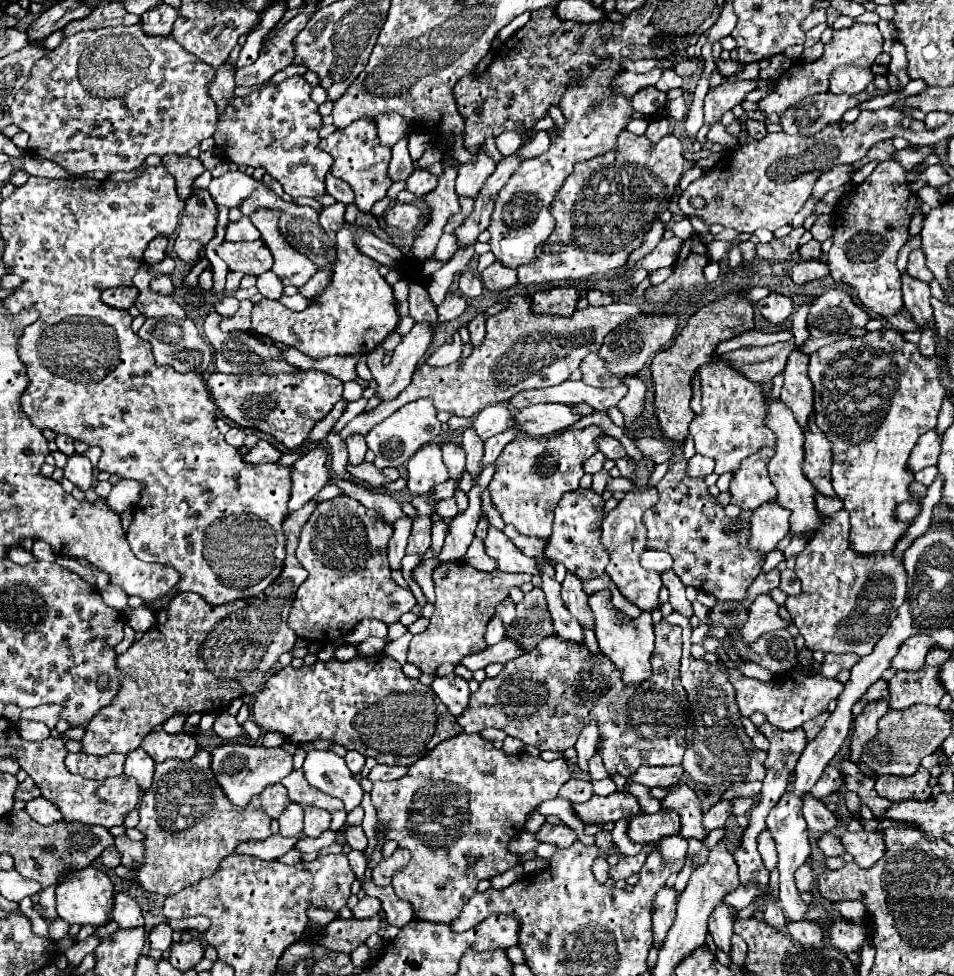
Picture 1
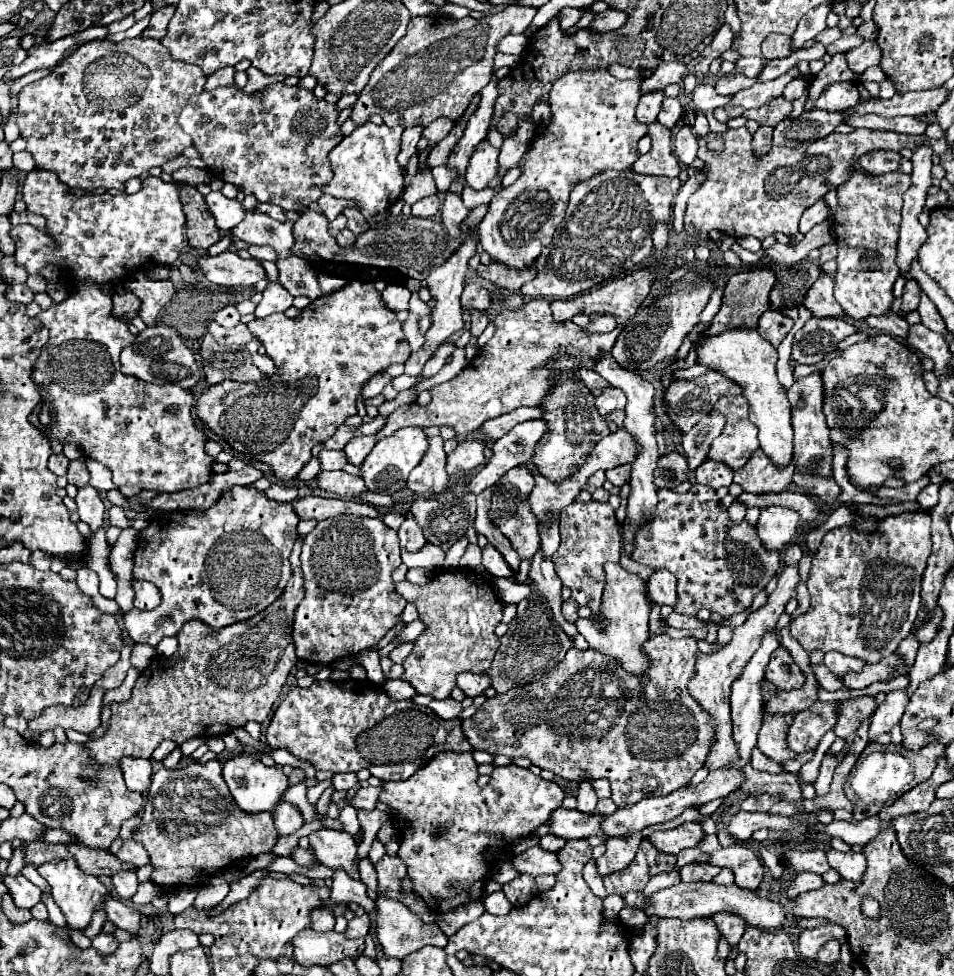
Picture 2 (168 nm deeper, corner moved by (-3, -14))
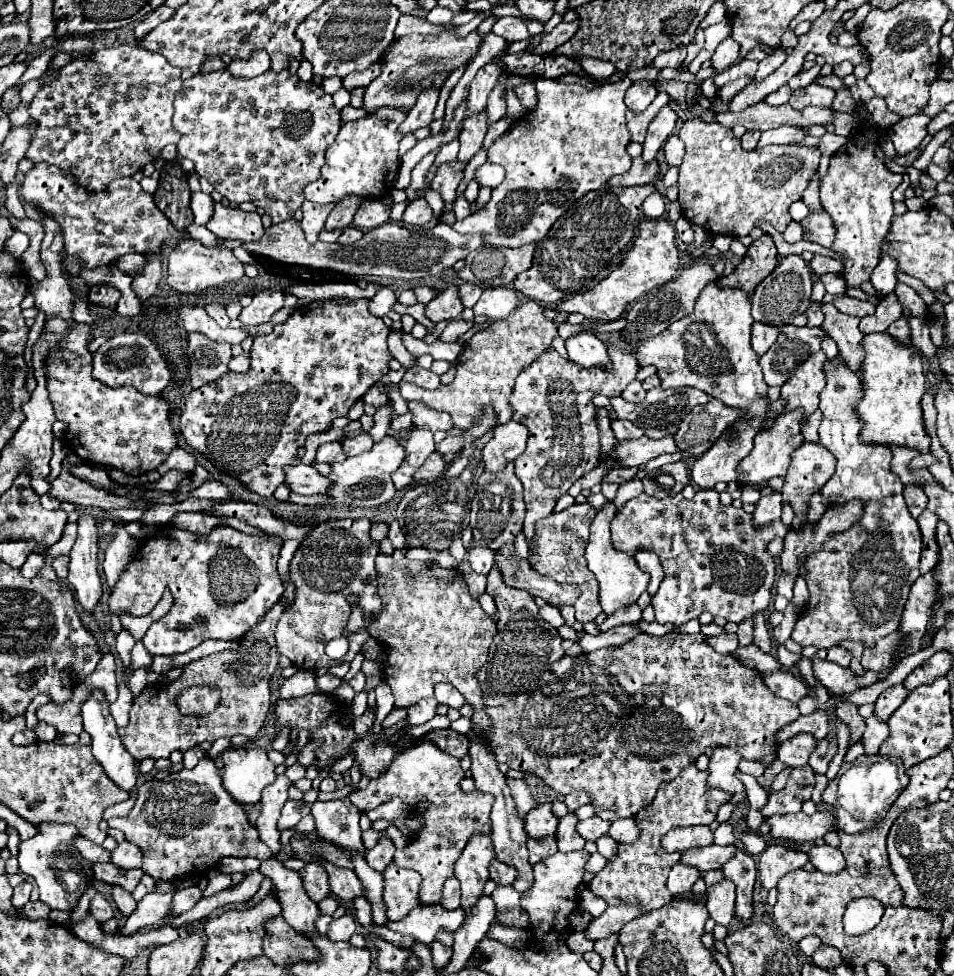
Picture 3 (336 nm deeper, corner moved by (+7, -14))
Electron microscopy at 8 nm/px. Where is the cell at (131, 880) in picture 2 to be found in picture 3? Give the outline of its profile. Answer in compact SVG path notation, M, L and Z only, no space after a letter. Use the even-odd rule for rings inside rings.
M112 886L112 900L116 902L118 910L124 914L124 916L130 916L136 908L136 900L132 898L132 894L128 890L124 890L122 886Z

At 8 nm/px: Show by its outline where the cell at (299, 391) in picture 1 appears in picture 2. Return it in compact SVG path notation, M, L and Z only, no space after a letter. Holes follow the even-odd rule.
M350 282L334 294L326 294L310 302L296 318L284 314L270 314L266 318L252 320L250 332L262 342L266 354L272 358L276 372L260 382L232 382L206 388L196 400L196 416L216 436L226 440L232 450L244 454L248 460L268 464L274 476L288 482L298 476L302 466L312 458L312 448L318 442L326 442L348 416L354 416L356 400L364 384L378 372L386 372L392 364L404 364L410 356L410 346L404 338L402 324L396 314L382 302L380 292L370 282Z

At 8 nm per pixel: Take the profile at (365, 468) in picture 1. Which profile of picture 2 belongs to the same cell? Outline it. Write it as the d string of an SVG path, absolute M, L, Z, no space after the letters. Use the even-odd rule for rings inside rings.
M320 470L316 476L316 482L318 482L318 488L338 494L340 498L352 498L352 494L366 492L366 486L358 476L350 476L342 470L338 470L338 472Z

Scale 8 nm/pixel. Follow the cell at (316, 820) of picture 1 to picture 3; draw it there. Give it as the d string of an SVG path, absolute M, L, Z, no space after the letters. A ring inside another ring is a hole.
M320 862L320 866L330 876L330 890L340 900L354 900L358 896L364 896L364 890L360 886L360 880L356 874L348 868L340 868L332 862Z

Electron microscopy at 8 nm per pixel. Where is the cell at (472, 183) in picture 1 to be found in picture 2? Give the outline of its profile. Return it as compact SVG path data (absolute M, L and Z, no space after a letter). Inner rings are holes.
M482 140L470 154L470 162L466 166L466 182L474 190L486 188L486 184L496 176L496 170L498 170L498 150L492 148L488 140Z

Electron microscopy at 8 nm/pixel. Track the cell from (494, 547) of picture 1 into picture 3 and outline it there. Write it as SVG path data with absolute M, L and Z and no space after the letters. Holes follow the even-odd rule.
M474 546L468 552L468 560L470 560L470 566L474 572L488 574L494 564L494 552L488 546Z

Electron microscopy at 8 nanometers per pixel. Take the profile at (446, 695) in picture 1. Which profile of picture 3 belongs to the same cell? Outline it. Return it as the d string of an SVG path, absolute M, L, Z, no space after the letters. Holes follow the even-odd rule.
M426 698L426 700L420 700L416 702L414 706L408 708L408 722L410 724L424 724L428 720L432 720L436 716L436 698Z

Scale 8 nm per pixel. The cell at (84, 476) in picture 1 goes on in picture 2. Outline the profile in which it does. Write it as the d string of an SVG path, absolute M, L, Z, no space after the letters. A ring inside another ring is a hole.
M92 486L80 488L76 496L76 504L78 504L80 520L86 522L94 534L104 524L104 514L106 514L106 506L102 504L98 492Z

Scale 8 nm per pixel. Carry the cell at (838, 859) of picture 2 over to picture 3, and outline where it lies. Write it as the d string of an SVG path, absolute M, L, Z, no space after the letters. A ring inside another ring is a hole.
M828 844L812 846L808 856L810 862L816 866L816 870L824 874L840 874L840 870L844 870L844 856L840 854L838 848L832 848Z

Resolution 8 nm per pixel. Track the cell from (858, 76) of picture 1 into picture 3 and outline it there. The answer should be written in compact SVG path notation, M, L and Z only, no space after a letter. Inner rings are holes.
M812 82L806 88L794 90L792 92L792 98L788 102L796 110L802 110L806 106L826 106L826 108L830 108L832 102L834 102L834 96L836 96L836 90Z

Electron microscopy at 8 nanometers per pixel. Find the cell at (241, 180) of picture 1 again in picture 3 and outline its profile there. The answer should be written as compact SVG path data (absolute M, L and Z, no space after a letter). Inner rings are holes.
M194 192L190 208L194 212L194 224L206 226L210 222L210 218L212 218L212 212L214 212L214 200L212 200L210 194Z

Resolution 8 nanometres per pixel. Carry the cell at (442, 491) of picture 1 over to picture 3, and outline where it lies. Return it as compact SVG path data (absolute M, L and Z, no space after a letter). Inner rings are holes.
M510 420L508 424L494 428L494 438L484 446L482 458L484 458L484 470L496 472L504 470L504 464L516 460L528 440L528 428L524 424Z

